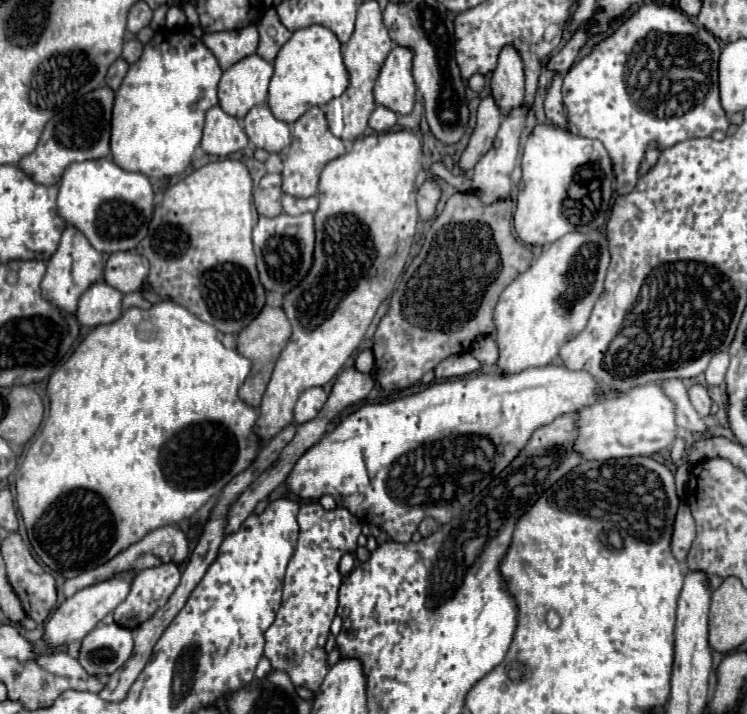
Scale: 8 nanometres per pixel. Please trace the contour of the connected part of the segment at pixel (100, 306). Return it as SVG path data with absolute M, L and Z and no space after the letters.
M94 283L78 303L76 317L86 327L114 323L122 315L122 293L108 283Z

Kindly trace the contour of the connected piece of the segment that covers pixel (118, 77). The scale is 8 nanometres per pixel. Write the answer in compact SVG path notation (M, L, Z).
M116 59L112 63L112 67L108 69L108 75L106 75L106 85L112 89L112 91L118 91L124 75L128 71L128 63L124 59Z

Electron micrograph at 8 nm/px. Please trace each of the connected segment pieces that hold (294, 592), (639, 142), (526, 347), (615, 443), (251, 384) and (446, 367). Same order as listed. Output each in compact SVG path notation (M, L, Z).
M306 503L298 513L300 537L294 557L288 563L284 579L282 607L276 613L274 623L264 633L266 651L272 667L286 671L294 685L318 691L324 675L328 673L328 653L324 649L332 619L338 607L338 589L342 585L342 575L338 563L344 553L356 551L356 539L360 535L360 521L344 507L326 511L320 503Z
M652 1L640 5L612 35L596 43L582 61L568 69L562 85L564 105L568 109L568 129L574 135L600 139L604 143L614 163L618 195L626 195L634 189L638 167L650 141L660 149L668 149L680 141L708 137L716 129L728 129L730 123L718 97L718 57L720 45L710 31L698 27L674 3L664 5Z
M602 231L568 233L546 245L532 267L518 275L498 299L494 311L496 343L500 349L498 367L504 373L516 373L554 363L560 347L586 327L590 311L604 291L608 265L608 239Z
M660 383L634 387L632 391L618 397L596 401L594 405L580 411L578 427L580 435L576 439L576 451L580 451L584 459L596 461L658 453L674 443L678 429L674 403L664 393Z
M266 305L260 311L260 315L248 327L244 327L244 331L240 331L240 335L238 335L238 353L242 353L244 357L248 357L252 361L252 371L250 371L248 379L242 383L238 395L250 407L254 407L254 409L260 407L260 401L262 401L262 395L266 391L268 379L272 375L274 363L276 363L280 351L286 347L288 339L290 339L288 317L284 315L284 311L280 307L270 307L270 305Z
M462 353L462 355L452 355L444 359L434 371L436 371L436 379L450 379L450 377L462 377L462 375L474 373L480 367L482 365L478 359L474 359L470 353Z

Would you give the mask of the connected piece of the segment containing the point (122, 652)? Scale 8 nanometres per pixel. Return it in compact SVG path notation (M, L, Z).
M100 623L82 639L78 661L88 675L108 677L130 659L132 649L134 641L128 629Z

